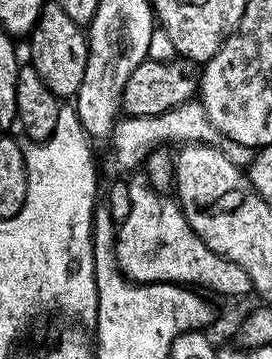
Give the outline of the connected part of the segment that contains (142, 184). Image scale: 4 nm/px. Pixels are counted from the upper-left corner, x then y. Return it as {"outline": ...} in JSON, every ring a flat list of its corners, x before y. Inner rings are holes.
{"outline":[[144,176,129,181,131,215,115,229,117,266,130,281,154,283,192,283,206,285,225,297,245,297,253,293,253,283,239,263,231,263,222,253,211,251,187,223,181,206,172,196,154,189]]}

